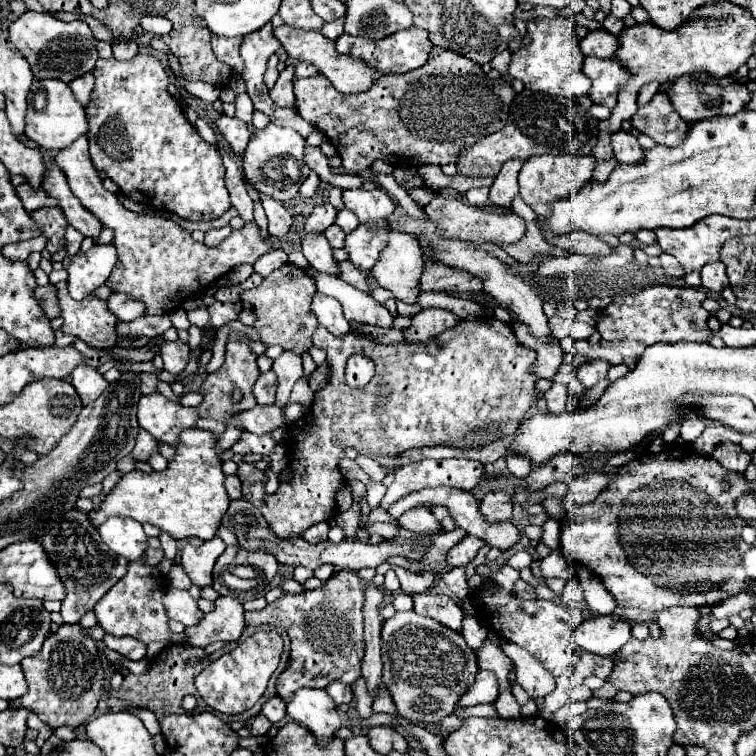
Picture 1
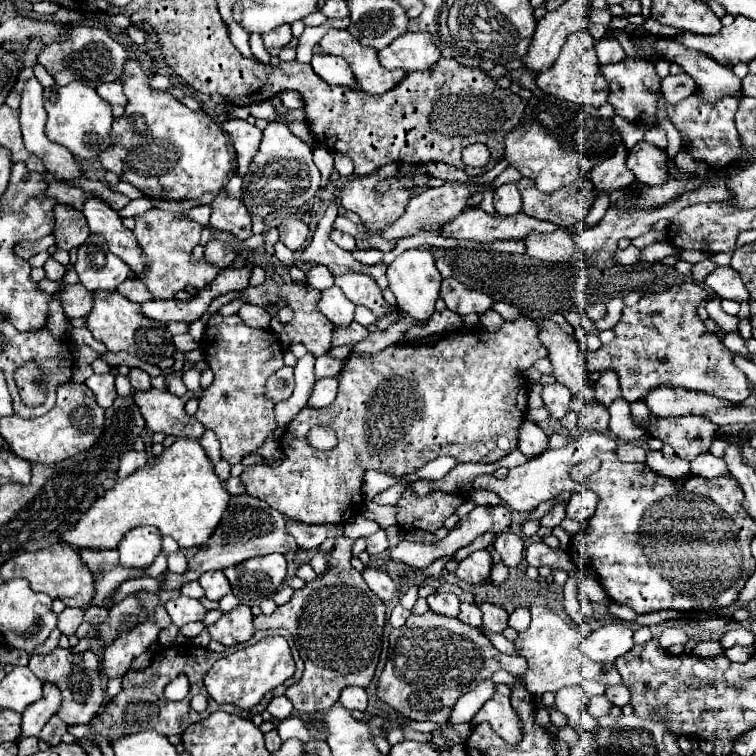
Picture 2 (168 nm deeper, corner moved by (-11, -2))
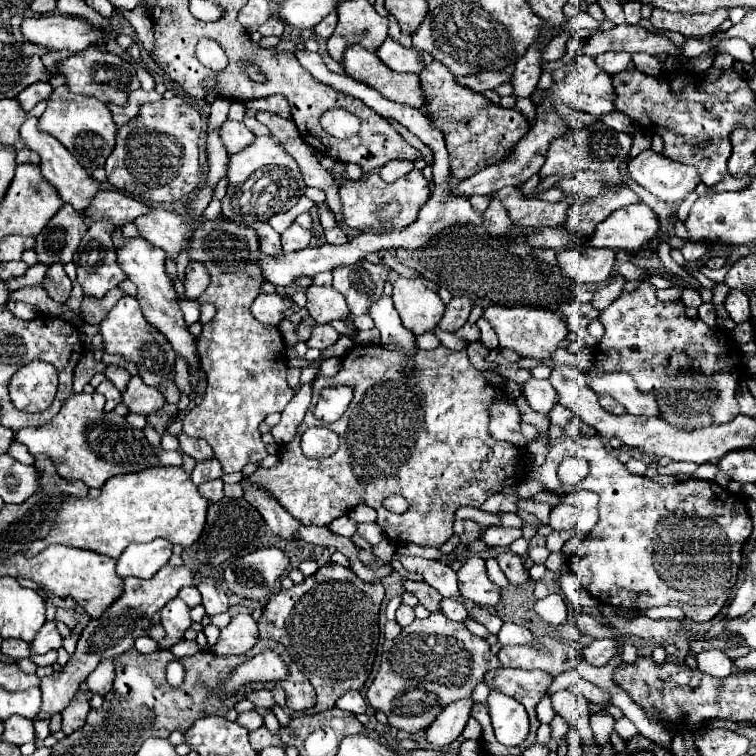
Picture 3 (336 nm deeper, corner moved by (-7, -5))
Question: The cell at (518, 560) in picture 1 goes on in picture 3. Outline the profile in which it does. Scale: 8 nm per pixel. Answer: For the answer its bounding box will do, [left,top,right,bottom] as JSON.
[529,546,549,564]

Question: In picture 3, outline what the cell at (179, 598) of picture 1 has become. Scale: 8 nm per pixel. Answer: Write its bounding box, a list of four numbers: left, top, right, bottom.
[161,598,191,648]

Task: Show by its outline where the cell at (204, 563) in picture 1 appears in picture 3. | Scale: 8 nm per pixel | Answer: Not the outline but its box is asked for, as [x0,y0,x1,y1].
[197,578,229,616]

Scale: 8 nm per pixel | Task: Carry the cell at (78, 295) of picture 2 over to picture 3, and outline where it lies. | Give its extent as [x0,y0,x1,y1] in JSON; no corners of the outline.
[81,288,125,324]

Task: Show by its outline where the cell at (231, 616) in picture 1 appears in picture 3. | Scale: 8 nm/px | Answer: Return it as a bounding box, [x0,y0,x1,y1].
[213,614,259,654]

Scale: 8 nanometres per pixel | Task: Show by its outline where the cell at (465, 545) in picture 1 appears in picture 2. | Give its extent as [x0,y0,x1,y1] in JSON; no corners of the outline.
[455,549,491,585]

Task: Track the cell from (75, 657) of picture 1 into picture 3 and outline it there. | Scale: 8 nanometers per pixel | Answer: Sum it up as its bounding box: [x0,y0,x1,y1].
[61,688,91,736]

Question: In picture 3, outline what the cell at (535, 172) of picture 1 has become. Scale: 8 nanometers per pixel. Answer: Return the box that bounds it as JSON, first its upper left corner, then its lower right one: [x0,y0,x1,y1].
[497,186,569,226]

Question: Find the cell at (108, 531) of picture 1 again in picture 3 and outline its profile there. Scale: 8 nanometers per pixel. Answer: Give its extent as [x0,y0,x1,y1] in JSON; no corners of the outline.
[117,538,173,578]

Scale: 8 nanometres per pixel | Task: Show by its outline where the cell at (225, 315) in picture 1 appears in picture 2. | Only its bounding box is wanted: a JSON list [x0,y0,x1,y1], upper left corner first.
[239,303,271,329]

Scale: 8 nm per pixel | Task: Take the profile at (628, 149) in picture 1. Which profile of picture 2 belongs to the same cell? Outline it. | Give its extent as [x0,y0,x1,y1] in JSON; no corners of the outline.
[627,141,669,185]

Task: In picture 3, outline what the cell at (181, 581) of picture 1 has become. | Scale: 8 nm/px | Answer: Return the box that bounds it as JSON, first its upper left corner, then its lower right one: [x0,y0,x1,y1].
[179,586,201,608]

